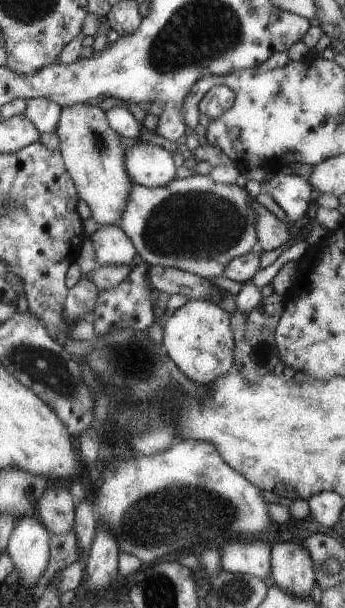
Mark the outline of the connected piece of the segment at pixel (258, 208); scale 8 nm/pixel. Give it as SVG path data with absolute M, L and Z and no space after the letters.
M255 199L249 200L253 204L253 212L257 212L257 236L263 252L276 250L289 243L293 238L293 223L283 222L267 210L267 206L258 203Z

